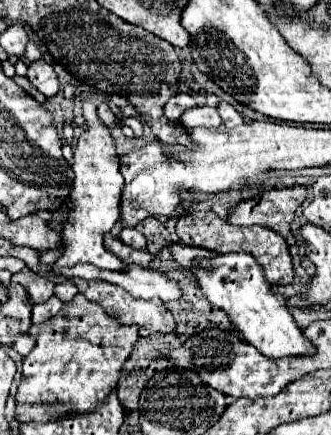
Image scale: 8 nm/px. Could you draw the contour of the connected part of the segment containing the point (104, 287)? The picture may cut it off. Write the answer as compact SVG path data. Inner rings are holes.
M86 281L82 289L78 289L80 293L84 293L88 299L100 303L114 319L118 319L122 325L138 325L140 327L140 337L148 337L154 333L168 333L174 329L174 317L172 313L166 309L164 301L160 299L136 299L132 297L126 289L108 283L108 281Z

